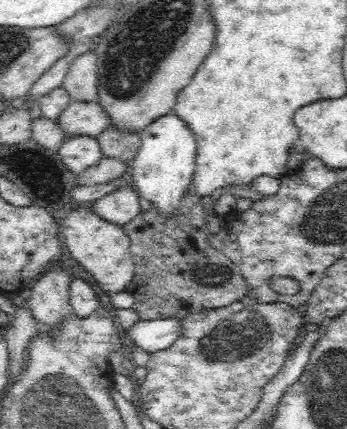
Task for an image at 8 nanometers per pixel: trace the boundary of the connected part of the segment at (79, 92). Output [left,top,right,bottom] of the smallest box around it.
[62,47,98,102]

